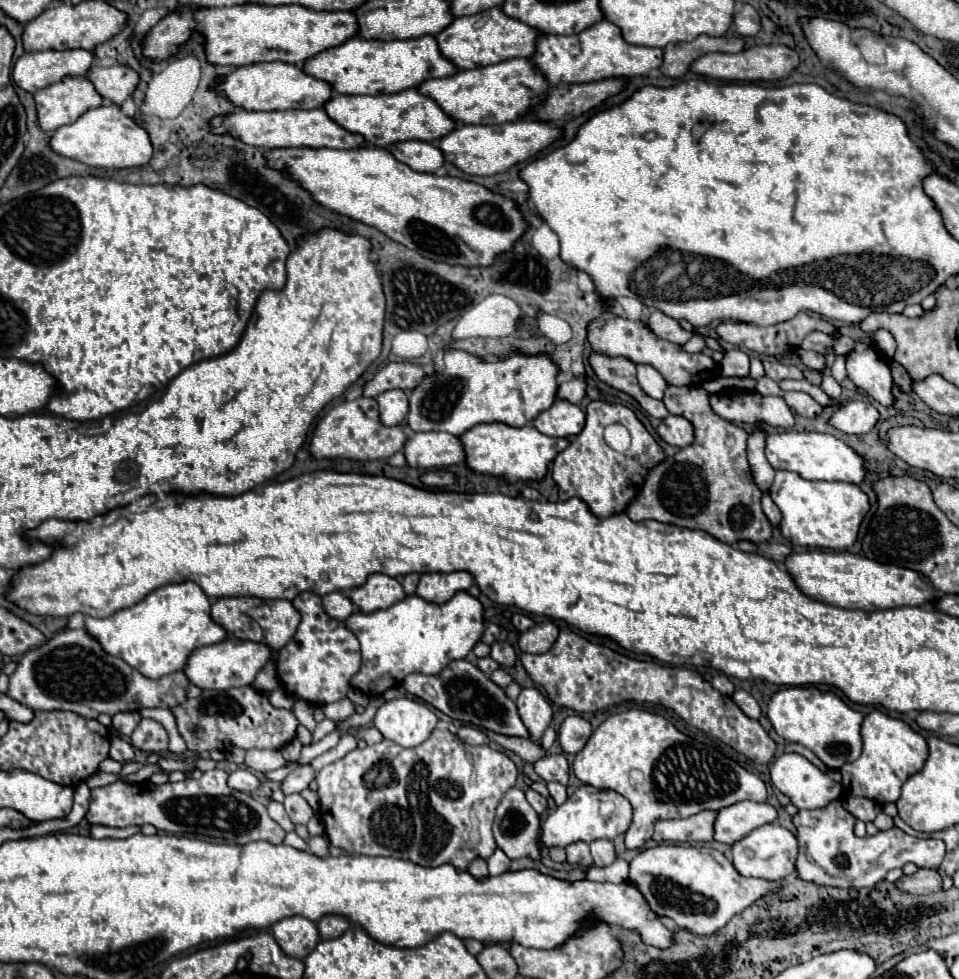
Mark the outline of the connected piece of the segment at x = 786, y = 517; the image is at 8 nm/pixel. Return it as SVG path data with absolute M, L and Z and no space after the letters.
M789 471L775 473L769 495L783 515L779 523L781 535L801 547L821 547L835 551L851 547L857 539L859 525L869 511L869 499L857 485L839 481L807 481Z

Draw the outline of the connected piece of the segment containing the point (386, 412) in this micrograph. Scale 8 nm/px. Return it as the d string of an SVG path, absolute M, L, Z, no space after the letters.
M393 389L393 391L385 391L377 397L379 403L379 417L383 421L383 425L387 427L395 427L399 425L405 417L407 417L407 395L401 389Z

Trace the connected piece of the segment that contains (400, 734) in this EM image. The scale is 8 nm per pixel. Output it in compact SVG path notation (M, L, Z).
M401 697L383 703L375 713L373 725L385 739L401 747L417 747L431 735L437 717L425 703Z

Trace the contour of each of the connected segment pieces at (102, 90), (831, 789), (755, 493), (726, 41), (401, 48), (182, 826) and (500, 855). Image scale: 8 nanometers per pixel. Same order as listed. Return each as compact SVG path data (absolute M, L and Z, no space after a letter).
M93 65L87 73L87 79L103 99L109 99L115 105L121 105L139 83L139 75L125 65Z
M783 753L771 763L771 783L781 793L785 793L791 799L791 803L797 805L799 809L817 809L843 797L841 773L837 769L821 771L819 767L815 767L811 761L797 753Z
M669 385L663 403L671 415L685 417L693 425L695 439L647 473L641 493L627 505L625 513L633 521L655 519L677 527L701 529L729 545L741 539L751 543L769 541L773 527L761 511L761 489L755 485L745 461L745 431L711 411L709 393L703 387Z
M699 35L689 43L671 43L663 47L663 63L659 71L665 77L683 77L691 61L703 53L739 53L743 49L743 39L739 37L709 37Z
M423 35L417 39L395 41L367 41L361 37L351 37L337 47L309 57L303 63L303 71L315 79L327 81L331 89L341 95L379 95L417 87L425 79L449 77L457 73L457 67L441 55L433 35Z
M223 769L205 771L201 779L185 779L179 783L155 785L151 781L127 785L117 781L107 787L97 787L91 791L91 803L87 821L91 825L109 825L109 827L129 827L151 823L165 833L183 833L199 837L219 837L237 845L251 841L269 841L273 845L283 843L285 831L275 823L263 803L255 801L249 793L235 791L227 785L229 773Z
M497 847L495 853L487 859L487 863L489 863L489 873L491 873L491 875L501 875L501 873L505 873L505 871L509 869L511 859Z

